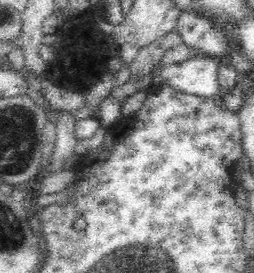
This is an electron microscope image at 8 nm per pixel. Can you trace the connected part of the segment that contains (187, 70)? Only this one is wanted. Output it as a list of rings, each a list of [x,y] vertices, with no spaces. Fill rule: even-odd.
[[[207,54],[172,63],[160,70],[158,80],[181,92],[212,100],[221,93],[217,81],[219,61]]]

